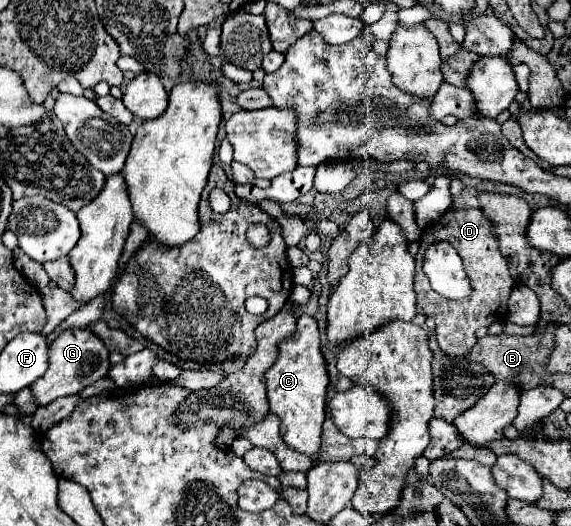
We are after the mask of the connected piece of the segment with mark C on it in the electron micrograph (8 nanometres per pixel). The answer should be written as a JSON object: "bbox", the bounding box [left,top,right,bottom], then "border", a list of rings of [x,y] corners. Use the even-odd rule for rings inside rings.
{"bbox":[265,315,329,465],"border":[[[301,315],[297,319],[297,331],[279,345],[279,357],[273,363],[273,367],[265,373],[265,379],[271,411],[281,419],[281,437],[291,449],[311,457],[311,463],[315,465],[319,461],[321,451],[329,373],[325,357],[321,353],[319,327],[311,315]]]}

